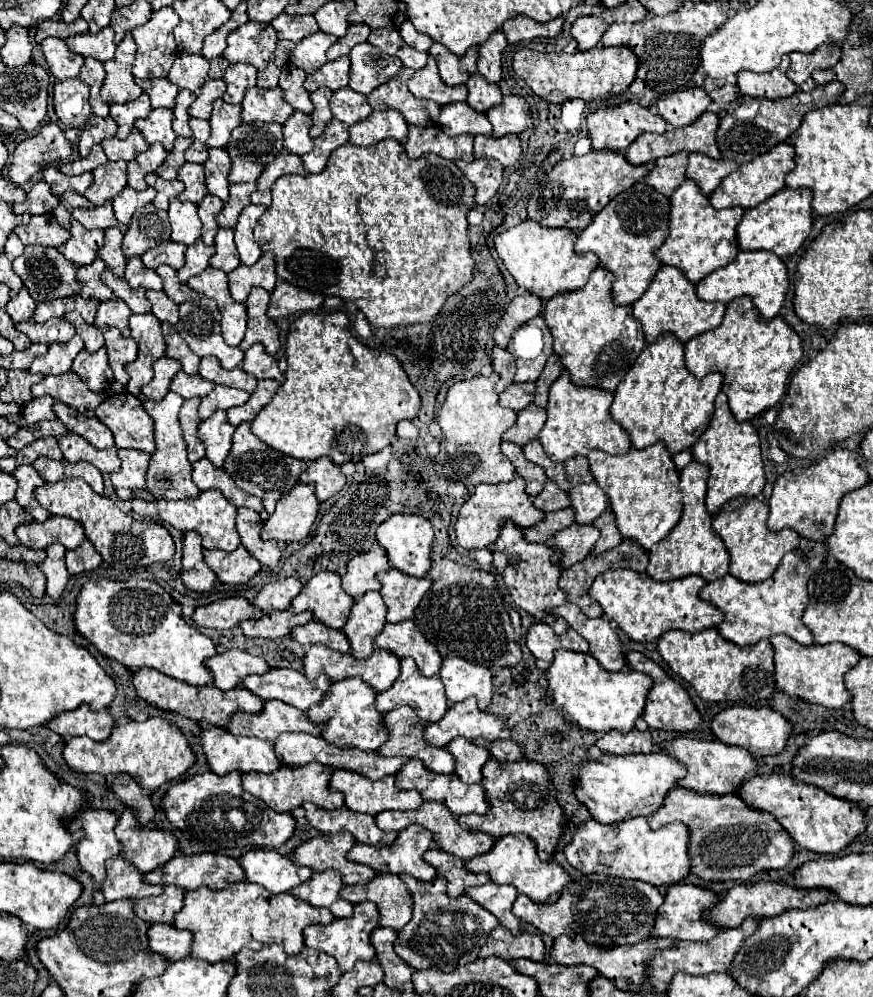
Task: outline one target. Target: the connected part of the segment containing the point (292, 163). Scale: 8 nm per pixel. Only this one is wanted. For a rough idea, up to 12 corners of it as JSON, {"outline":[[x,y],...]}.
{"outline":[[284,148],[264,168],[250,196],[270,204],[270,188],[284,174],[306,174],[302,158]]}

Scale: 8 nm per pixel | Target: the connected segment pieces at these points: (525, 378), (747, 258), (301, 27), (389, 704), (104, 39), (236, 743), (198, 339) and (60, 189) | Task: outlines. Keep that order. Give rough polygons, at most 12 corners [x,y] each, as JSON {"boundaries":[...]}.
{"boundaries":[[[542,316],[532,320],[544,332],[536,360],[516,360],[516,382],[536,382],[550,358],[552,334]],[[766,250],[734,262],[696,284],[698,298],[728,304],[750,296],[774,318],[788,292],[788,268]],[[282,12],[272,22],[278,38],[300,42],[318,32],[314,16]],[[410,658],[392,688],[376,696],[378,712],[402,704],[424,724],[448,708],[442,680],[422,676]],[[110,26],[66,40],[72,52],[100,62],[116,52]],[[220,726],[202,732],[216,774],[276,772],[274,744],[234,736]],[[202,296],[180,304],[176,330],[200,358],[226,370],[244,352],[224,342],[222,312]],[[58,168],[44,170],[44,180],[54,196],[70,190],[70,178]]]}

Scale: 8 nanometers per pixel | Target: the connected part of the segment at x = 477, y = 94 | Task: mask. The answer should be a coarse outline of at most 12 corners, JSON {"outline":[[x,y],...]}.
{"outline":[[480,74],[466,82],[476,112],[502,104],[500,86]]}

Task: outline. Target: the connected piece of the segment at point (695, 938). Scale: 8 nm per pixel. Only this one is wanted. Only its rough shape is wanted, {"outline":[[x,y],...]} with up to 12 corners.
{"outline":[[694,884],[664,894],[652,938],[706,942],[718,894]]}

